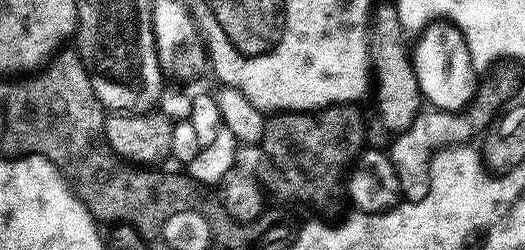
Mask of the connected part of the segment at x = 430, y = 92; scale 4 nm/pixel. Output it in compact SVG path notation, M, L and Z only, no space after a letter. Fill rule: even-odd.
M435 21L421 32L420 38L418 48L413 48L412 62L423 100L441 111L465 112L476 98L476 72L470 64L470 54L458 28L448 21Z

